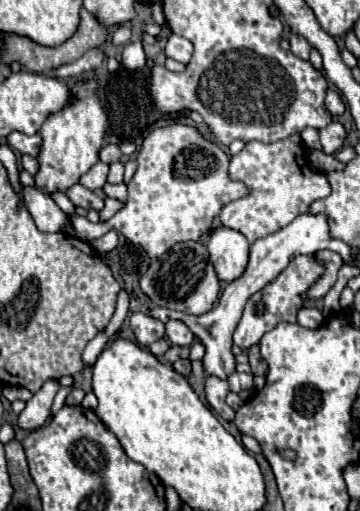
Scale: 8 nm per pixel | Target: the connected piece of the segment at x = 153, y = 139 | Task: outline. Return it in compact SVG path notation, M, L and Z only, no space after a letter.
M174 123L152 131L144 139L136 161L138 171L128 183L128 201L106 223L90 223L86 217L76 215L74 203L62 191L50 193L56 205L72 217L72 225L76 227L78 237L86 243L98 239L110 229L116 229L134 245L144 247L144 251L154 259L180 241L198 241L204 233L210 231L212 219L224 205L248 195L244 183L230 181L228 177L230 155L216 143L206 141L190 125Z

